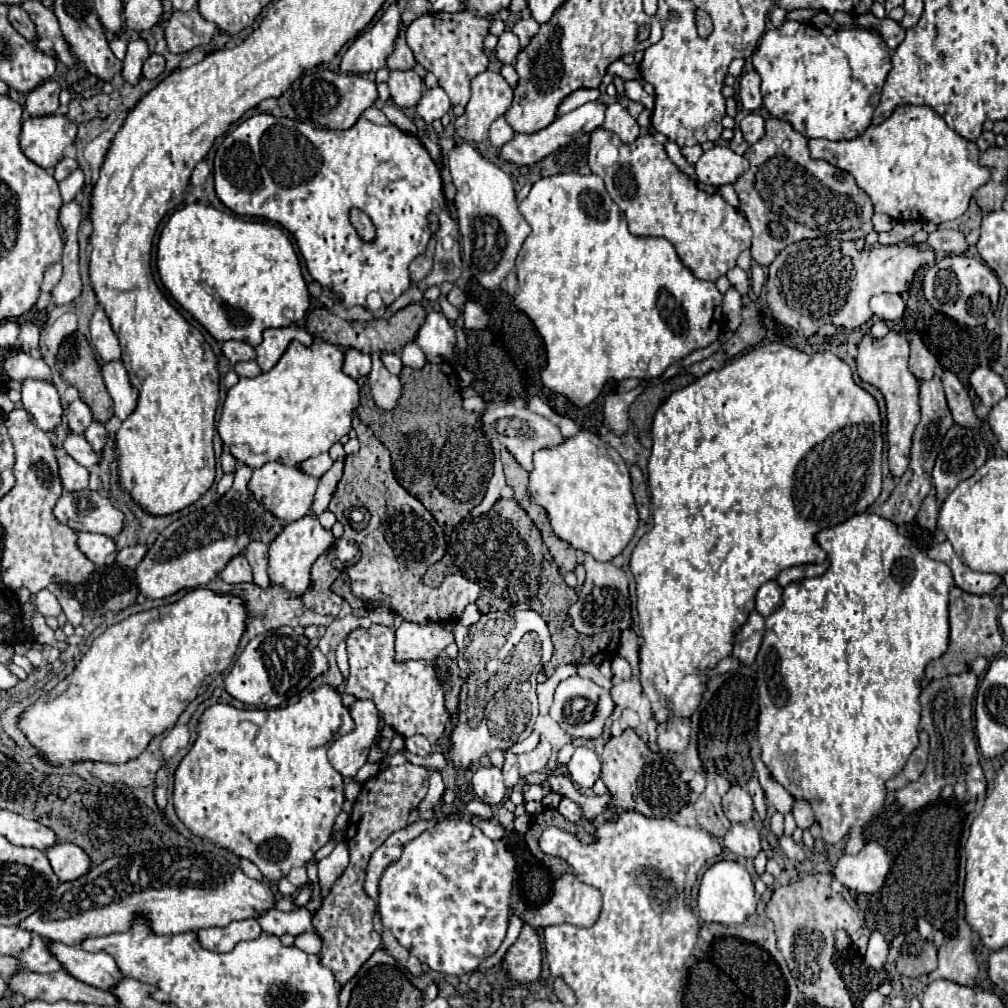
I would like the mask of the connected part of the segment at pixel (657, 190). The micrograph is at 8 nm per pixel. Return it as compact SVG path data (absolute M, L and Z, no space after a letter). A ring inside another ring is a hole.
M596 128L590 134L588 166L594 174L604 178L610 198L620 206L628 218L630 232L636 236L664 236L668 238L682 262L700 280L718 280L736 266L736 258L750 246L752 230L748 220L730 206L720 194L708 194L694 186L690 178L668 158L664 146L652 134L640 136L632 144L622 144L610 130ZM604 144L616 144L620 158L616 164L604 168L596 162L596 154Z

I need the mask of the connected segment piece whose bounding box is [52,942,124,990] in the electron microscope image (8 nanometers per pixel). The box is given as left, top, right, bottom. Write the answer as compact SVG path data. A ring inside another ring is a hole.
M54 942L52 952L64 964L68 974L100 990L116 988L116 984L124 978L114 958L106 952L86 952L78 946L66 946L62 942Z

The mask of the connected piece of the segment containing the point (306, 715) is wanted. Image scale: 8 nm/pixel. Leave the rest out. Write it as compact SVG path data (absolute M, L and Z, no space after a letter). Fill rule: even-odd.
M320 686L318 690L308 692L302 700L298 700L292 706L286 708L272 708L272 710L238 710L234 706L228 704L214 704L210 708L206 708L202 712L202 716L198 718L196 724L196 740L194 746L190 748L190 752L182 758L182 762L178 764L176 772L174 772L174 808L176 814L180 818L180 822L194 832L200 838L208 838L214 844L228 848L230 852L234 852L240 858L248 858L252 860L264 878L268 880L280 880L284 878L290 868L294 866L304 866L310 858L314 858L314 854L328 842L330 834L332 834L332 826L336 816L342 812L342 802L344 802L344 778L340 776L340 772L336 772L332 768L332 764L326 758L326 750L330 746L330 742L334 738L338 738L340 734L346 734L352 730L352 722L350 722L350 708L346 708L342 704L342 698L338 694L338 690L334 690L332 686Z

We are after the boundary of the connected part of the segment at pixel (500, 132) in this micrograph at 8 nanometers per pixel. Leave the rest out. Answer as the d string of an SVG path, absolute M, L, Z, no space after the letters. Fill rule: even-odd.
M498 118L492 122L490 126L490 142L492 146L500 148L504 142L510 142L514 138L514 130L508 126L508 122L504 118Z

